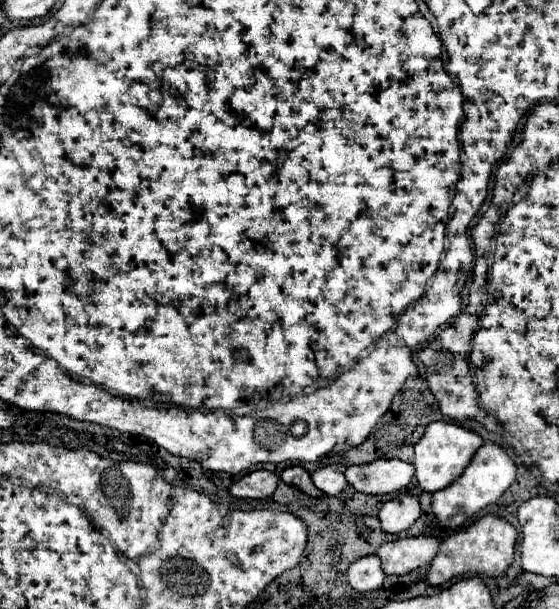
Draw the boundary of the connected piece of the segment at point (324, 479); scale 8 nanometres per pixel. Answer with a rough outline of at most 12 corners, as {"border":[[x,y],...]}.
{"border":[[327,465],[311,473],[325,495],[339,495],[347,487],[345,467]]}

